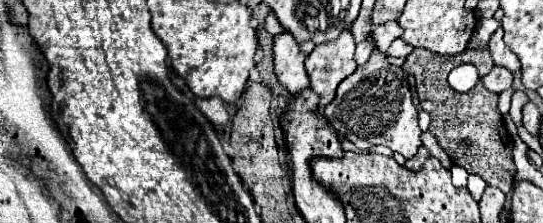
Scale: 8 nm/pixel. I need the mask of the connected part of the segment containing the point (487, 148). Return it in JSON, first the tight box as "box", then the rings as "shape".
{"box":[403,49,515,195],"shape":[[[413,49],[403,63],[403,71],[415,77],[417,95],[421,107],[431,115],[429,131],[435,135],[439,145],[445,149],[449,159],[485,179],[487,185],[499,187],[505,195],[511,193],[511,183],[515,177],[513,163],[513,139],[503,125],[503,117],[497,109],[499,95],[485,89],[479,81],[471,91],[457,93],[449,87],[447,75],[457,65],[457,57],[439,57],[429,49]]]}

